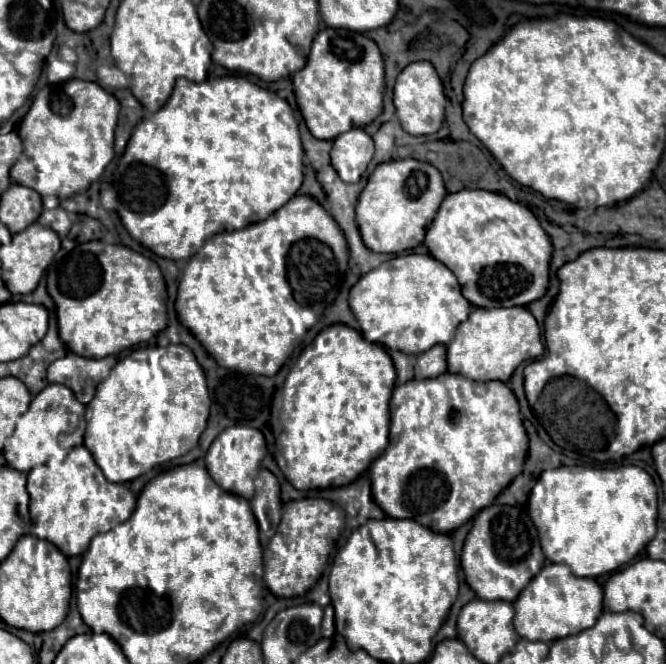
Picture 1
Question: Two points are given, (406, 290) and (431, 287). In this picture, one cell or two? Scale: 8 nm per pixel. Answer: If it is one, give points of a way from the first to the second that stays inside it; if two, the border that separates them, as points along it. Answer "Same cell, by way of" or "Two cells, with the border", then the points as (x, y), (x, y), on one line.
Same cell, by way of (419, 289)

